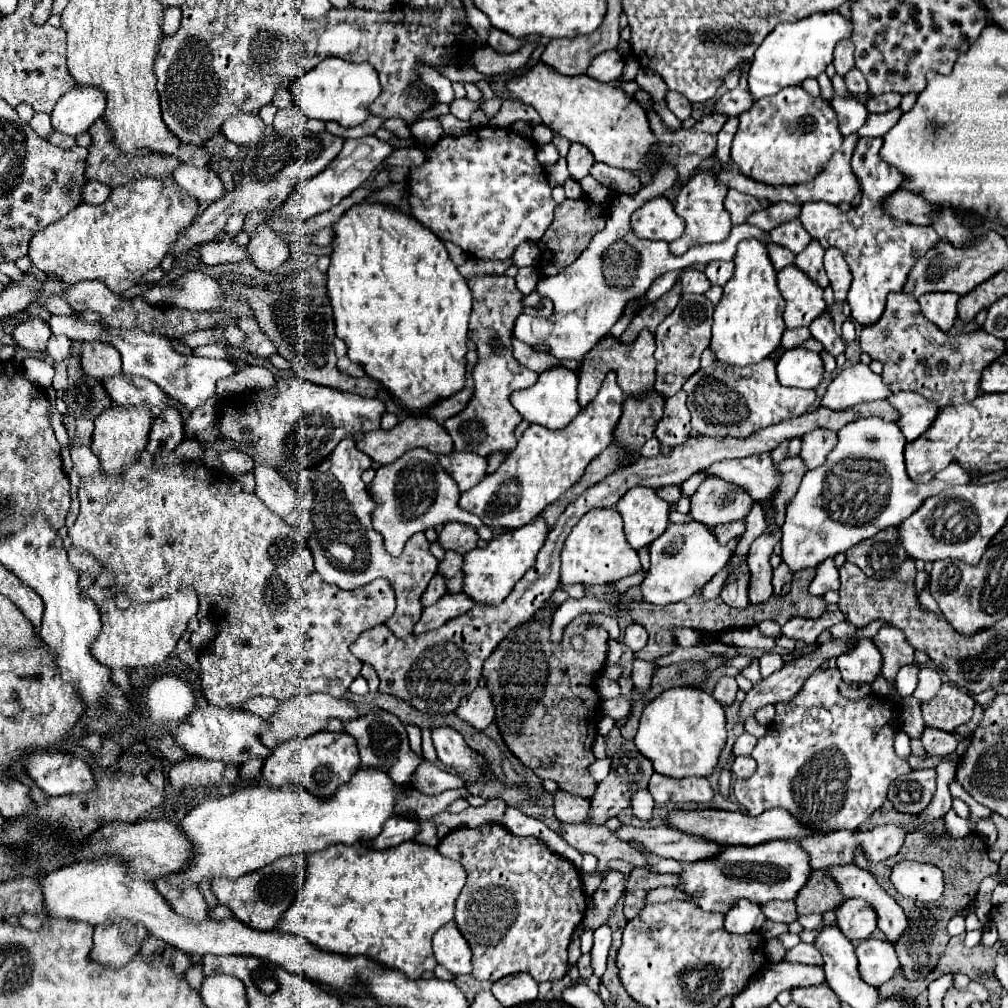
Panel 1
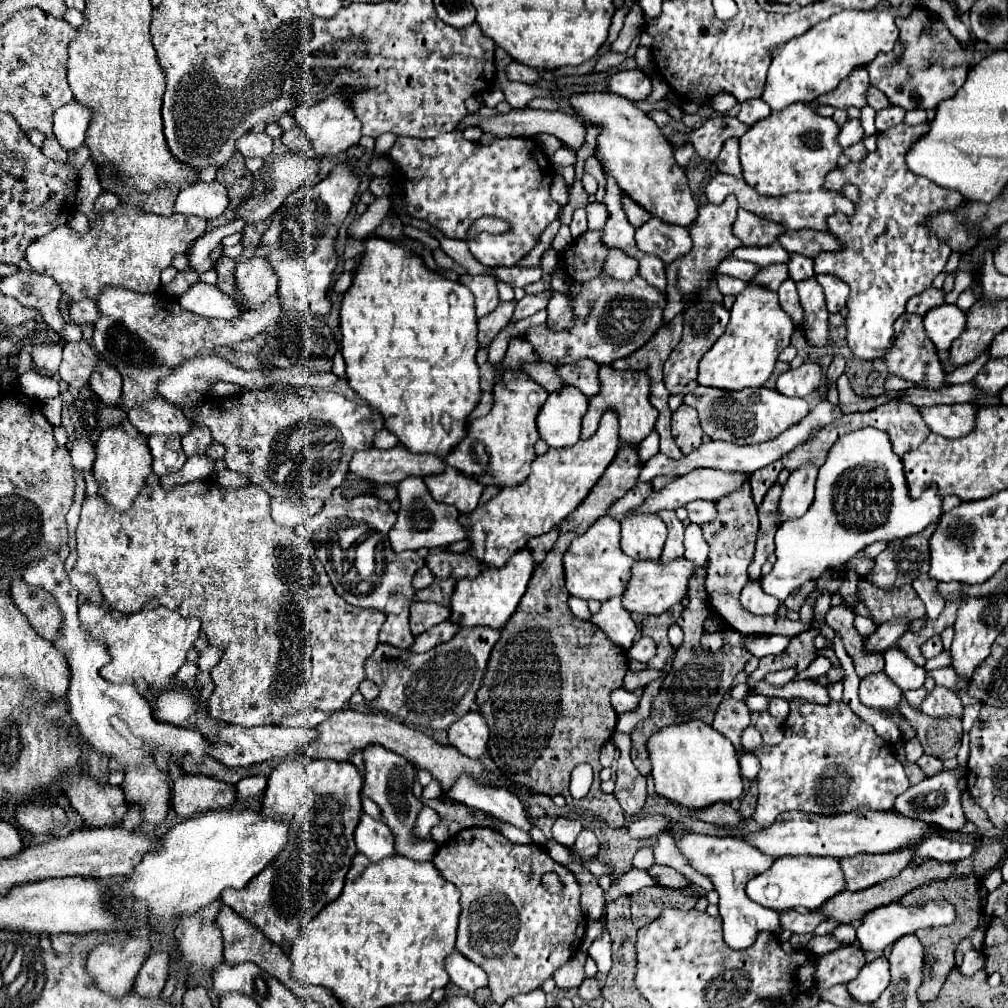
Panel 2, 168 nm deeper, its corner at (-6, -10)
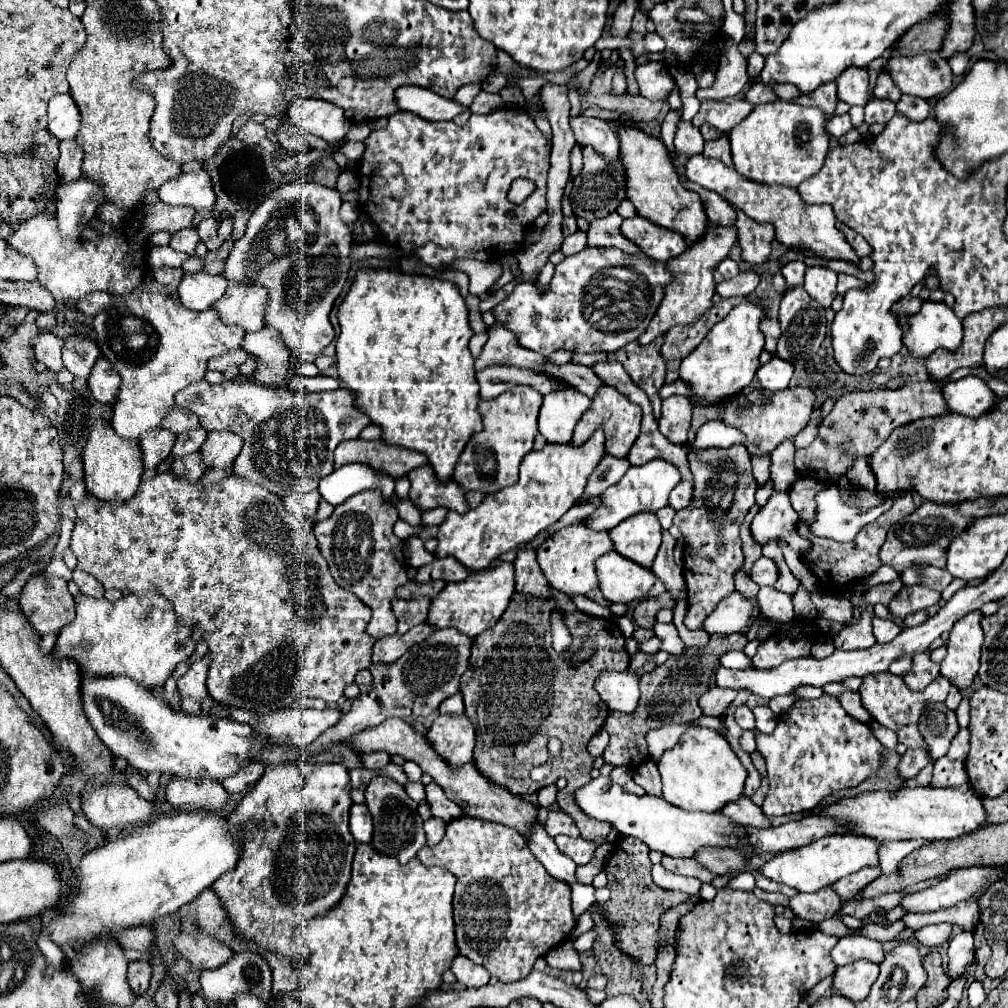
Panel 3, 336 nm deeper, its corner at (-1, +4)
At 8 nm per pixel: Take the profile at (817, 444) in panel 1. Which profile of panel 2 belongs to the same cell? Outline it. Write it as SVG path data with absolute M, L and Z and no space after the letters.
M812 464L802 466L800 470L792 472L788 482L784 484L780 506L778 506L778 522L782 524L792 518L800 518L814 500L814 484L818 478L818 468Z

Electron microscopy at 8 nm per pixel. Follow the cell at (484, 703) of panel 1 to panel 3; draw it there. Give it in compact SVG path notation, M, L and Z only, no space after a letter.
M465 712L455 716L439 714L429 728L427 738L431 740L433 748L439 750L441 756L453 766L465 764L473 758L475 726Z

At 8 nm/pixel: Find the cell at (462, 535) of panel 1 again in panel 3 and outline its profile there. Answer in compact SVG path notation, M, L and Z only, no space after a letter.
M445 556L445 558L435 558L431 564L425 564L417 570L417 582L429 582L429 580L445 580L445 582L459 582L459 580L465 580L469 574L469 570L457 560L457 558L451 558L451 556Z

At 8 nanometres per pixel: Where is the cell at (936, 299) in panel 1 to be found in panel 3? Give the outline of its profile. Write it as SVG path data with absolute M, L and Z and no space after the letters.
M923 302L921 310L909 316L909 332L903 336L909 352L919 356L929 356L937 348L959 348L963 338L961 320L955 316L953 308L945 302Z

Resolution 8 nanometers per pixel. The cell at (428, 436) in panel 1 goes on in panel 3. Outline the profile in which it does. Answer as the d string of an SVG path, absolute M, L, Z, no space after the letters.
M345 440L335 448L335 468L359 462L359 464L369 464L377 470L387 472L393 478L409 474L413 468L425 466L427 456L415 450L407 450L403 446L395 444L385 444L383 440L367 442L367 440Z

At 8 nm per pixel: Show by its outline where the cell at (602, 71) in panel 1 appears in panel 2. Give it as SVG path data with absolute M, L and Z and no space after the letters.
M638 68L620 70L614 76L610 76L610 90L632 102L638 102L638 100L644 100L648 92L652 92L652 82L650 82L650 76Z

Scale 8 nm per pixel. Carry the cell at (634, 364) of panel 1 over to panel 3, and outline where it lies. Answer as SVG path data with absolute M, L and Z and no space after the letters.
M599 386L597 394L593 396L591 400L591 408L581 416L581 420L577 422L575 426L575 432L573 432L573 444L583 444L591 432L595 432L599 426L603 426L605 430L605 438L607 438L607 444L605 444L605 450L607 454L613 454L613 456L627 456L635 438L639 436L639 424L641 424L641 416L643 416L643 410L639 404L631 402L627 396L623 396L615 386Z

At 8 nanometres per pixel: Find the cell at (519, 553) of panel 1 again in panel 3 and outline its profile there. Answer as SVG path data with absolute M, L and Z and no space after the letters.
M501 562L495 568L485 568L469 574L463 582L447 582L447 586L431 600L429 624L435 628L459 628L467 636L475 638L479 632L491 628L499 616L505 612L511 596L515 592L515 566L513 562Z

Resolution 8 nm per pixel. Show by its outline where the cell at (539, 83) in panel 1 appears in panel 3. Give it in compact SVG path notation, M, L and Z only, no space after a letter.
M625 116L613 120L613 128L621 144L621 162L627 174L627 198L635 204L637 214L687 236L685 240L691 244L691 240L695 240L695 236L701 236L703 228L707 228L707 216L699 196L683 188L683 184L679 182L665 144L659 138L643 132L641 128L627 124Z

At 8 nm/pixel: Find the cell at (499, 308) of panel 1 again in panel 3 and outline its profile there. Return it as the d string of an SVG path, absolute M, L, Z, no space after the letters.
M517 384L495 400L479 402L483 430L469 438L453 472L453 478L465 490L481 490L485 494L493 494L517 482L521 458L533 448L533 440L537 436L537 414L541 408L541 398L541 392L533 386Z

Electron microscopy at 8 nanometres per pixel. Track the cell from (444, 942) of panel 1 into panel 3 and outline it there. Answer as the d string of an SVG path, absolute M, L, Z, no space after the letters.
M457 954L453 958L451 970L453 970L457 982L461 982L463 986L485 986L491 978L483 966L477 966L467 956L461 956L461 954Z

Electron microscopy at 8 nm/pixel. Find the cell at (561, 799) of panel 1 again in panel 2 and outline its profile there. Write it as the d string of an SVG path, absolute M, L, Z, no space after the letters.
M556 818L552 826L552 838L562 844L562 846L572 846L582 830L582 824L578 820L568 820L568 818Z

